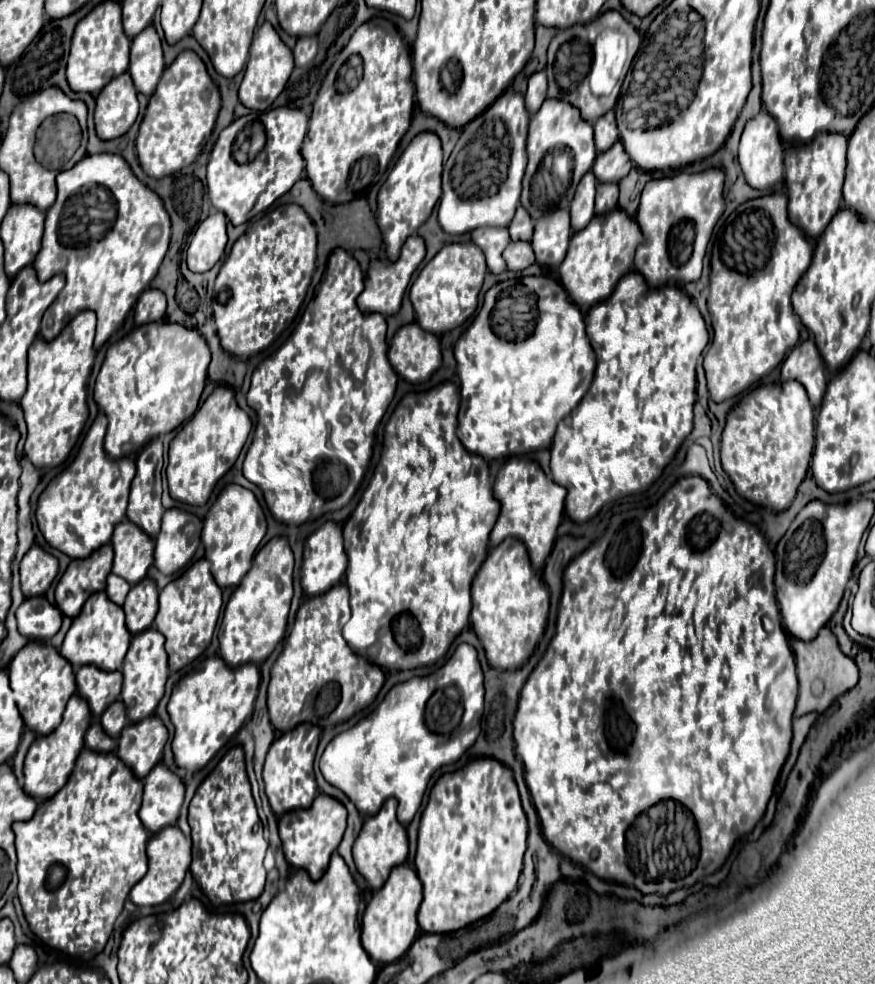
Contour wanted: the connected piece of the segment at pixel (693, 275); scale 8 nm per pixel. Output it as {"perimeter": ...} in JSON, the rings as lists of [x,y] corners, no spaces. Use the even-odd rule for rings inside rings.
{"perimeter":[[[709,168],[699,174],[677,174],[651,180],[643,188],[635,216],[635,222],[643,232],[643,242],[635,254],[635,270],[645,276],[651,288],[663,286],[669,280],[695,282],[701,278],[709,238],[717,220],[725,212],[723,182],[723,170]]]}

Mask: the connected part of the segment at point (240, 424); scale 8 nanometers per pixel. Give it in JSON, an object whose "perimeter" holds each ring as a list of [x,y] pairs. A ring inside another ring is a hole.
{"perimeter":[[[227,386],[215,388],[203,406],[195,412],[195,416],[183,424],[169,446],[167,482],[171,498],[191,506],[203,506],[209,500],[217,480],[235,464],[249,432],[251,420],[237,406],[233,390]]]}

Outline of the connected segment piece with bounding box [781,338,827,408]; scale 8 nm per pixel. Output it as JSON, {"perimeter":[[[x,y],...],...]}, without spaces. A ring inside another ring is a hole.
{"perimeter":[[[811,338],[807,342],[795,346],[789,352],[789,356],[785,358],[785,362],[781,366],[781,380],[783,382],[799,380],[805,386],[811,404],[815,408],[821,406],[823,394],[827,388],[827,376],[825,376],[825,364]]]}

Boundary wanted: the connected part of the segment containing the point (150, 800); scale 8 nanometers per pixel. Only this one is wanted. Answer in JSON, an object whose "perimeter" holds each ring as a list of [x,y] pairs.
{"perimeter":[[[159,762],[143,780],[143,806],[139,818],[149,832],[159,832],[165,826],[173,826],[179,818],[179,810],[185,796],[185,786],[177,774],[173,774],[163,762]]]}

